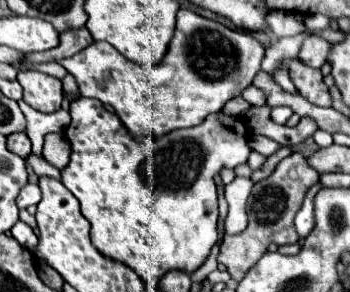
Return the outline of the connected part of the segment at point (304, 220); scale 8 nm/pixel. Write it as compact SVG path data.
M317 182L317 186L309 188L309 194L305 194L305 202L301 206L301 210L297 212L295 216L295 228L299 232L301 238L305 238L311 230L313 230L313 224L315 224L315 216L313 216L313 200L315 200L315 194L321 190L321 182Z

